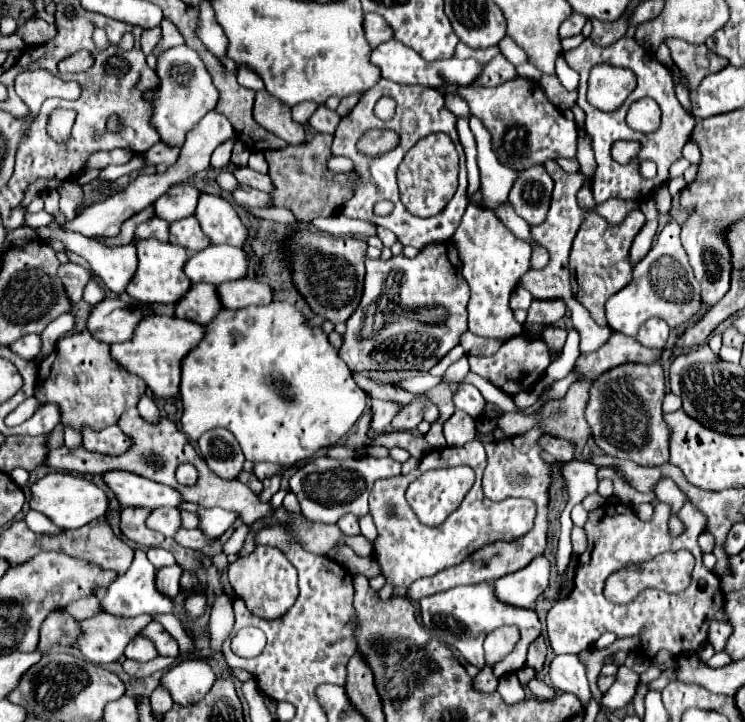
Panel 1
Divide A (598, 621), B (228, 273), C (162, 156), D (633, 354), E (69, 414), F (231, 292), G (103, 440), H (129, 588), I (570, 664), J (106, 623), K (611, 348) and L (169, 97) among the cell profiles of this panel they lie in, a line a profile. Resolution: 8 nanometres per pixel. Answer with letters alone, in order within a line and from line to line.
A
B
C
D K
E
F
G
H
I
J
L

